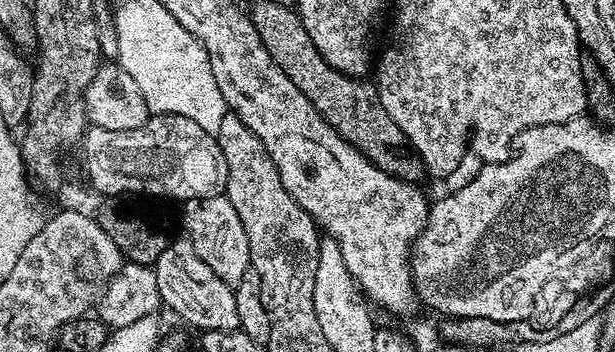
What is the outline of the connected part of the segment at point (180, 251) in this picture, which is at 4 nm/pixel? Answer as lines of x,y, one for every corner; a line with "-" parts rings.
179,239
168,243
166,250
162,250
162,258
158,258
154,265
161,305
181,316
190,327
200,328
201,333
237,331
240,323
233,285
222,282
222,278
218,278
218,274
194,254
194,246
190,246
188,239

